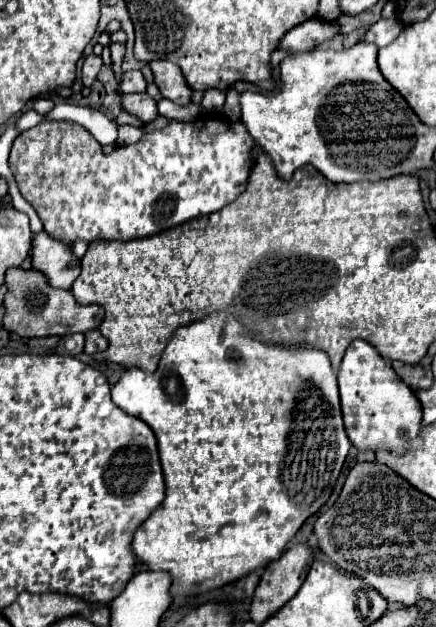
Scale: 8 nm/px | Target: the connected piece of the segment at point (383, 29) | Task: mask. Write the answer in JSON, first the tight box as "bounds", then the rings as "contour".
{"bounds":[364,18,402,46],"contour":[[[382,18],[370,26],[364,42],[372,42],[376,46],[388,46],[402,30],[402,24],[396,18]]]}

